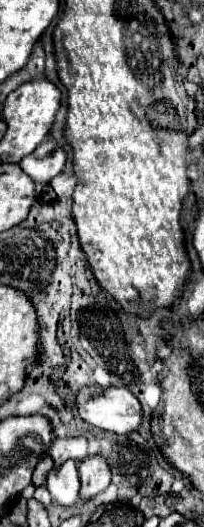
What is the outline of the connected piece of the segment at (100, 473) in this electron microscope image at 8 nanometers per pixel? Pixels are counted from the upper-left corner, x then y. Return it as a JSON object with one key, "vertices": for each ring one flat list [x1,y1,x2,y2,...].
{"vertices":[[92,456,82,460,82,468,78,466,80,474,80,498,88,500,100,494,110,484,110,468,102,456]]}

